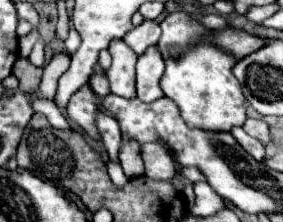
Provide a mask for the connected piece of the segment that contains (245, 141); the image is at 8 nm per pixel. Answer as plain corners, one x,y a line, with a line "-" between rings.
232,128
232,136
238,140
238,144
240,144
250,156
254,156
256,160
262,160
262,158
264,158
266,152
264,152
264,144
262,144
260,140
248,136
242,128

